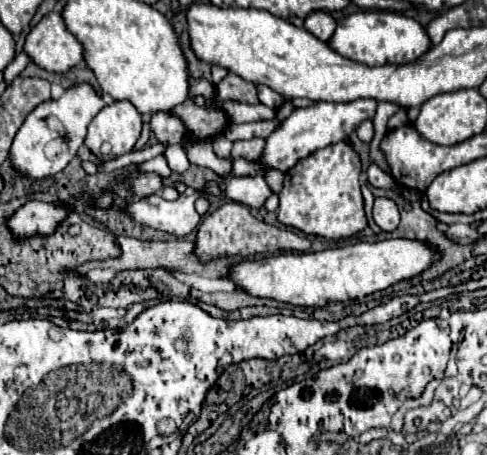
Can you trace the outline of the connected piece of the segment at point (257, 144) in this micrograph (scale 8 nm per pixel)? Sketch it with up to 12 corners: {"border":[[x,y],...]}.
{"border":[[234,141],[232,157],[258,161],[266,141]]}

